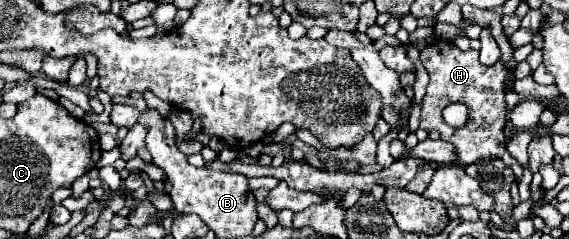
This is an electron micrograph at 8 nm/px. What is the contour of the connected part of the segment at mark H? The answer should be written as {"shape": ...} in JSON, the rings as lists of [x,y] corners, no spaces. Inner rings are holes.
{"shape":[[[439,39],[435,45],[429,45],[421,51],[421,63],[425,71],[429,73],[429,85],[427,93],[421,103],[421,123],[419,127],[425,131],[437,129],[441,133],[443,141],[449,141],[457,149],[457,163],[469,165],[479,159],[491,159],[499,157],[509,165],[515,174],[515,179],[521,181],[523,166],[515,160],[505,149],[505,123],[507,123],[507,103],[505,103],[505,77],[509,75],[507,69],[503,69],[501,63],[495,63],[493,67],[485,67],[479,63],[477,51],[461,51],[451,41]],[[449,103],[463,103],[469,109],[469,121],[465,127],[451,127],[443,121],[443,109]]]}

